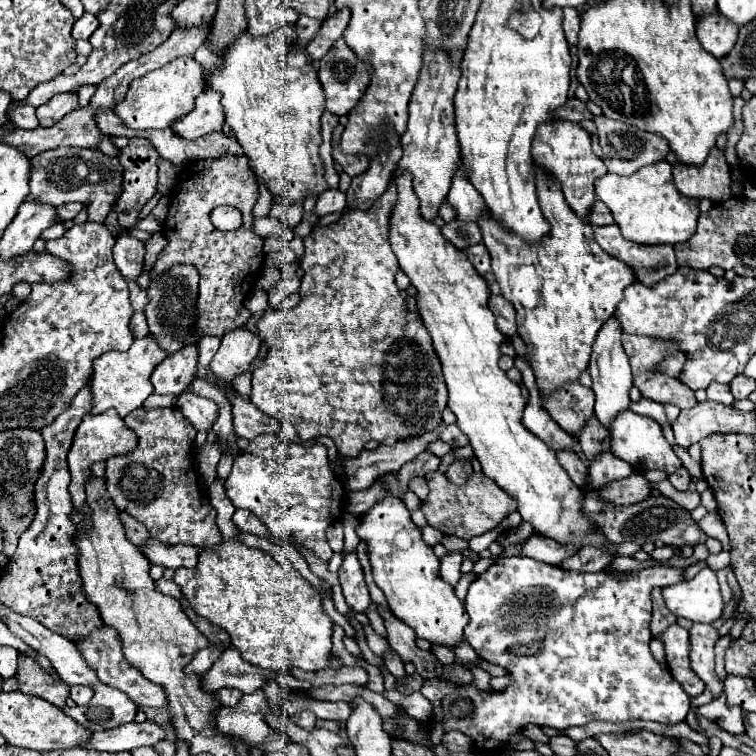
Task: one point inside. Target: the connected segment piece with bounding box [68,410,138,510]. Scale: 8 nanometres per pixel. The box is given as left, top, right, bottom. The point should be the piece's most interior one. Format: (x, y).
(100, 437)

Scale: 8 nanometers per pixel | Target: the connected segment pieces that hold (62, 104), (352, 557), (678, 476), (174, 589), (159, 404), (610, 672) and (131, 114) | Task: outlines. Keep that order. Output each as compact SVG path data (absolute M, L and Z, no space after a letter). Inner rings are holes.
M66 92L66 94L58 94L50 102L38 106L36 116L38 116L40 126L48 128L48 126L54 126L58 120L62 120L68 112L76 110L76 106L78 106L76 92Z
M346 554L340 570L338 570L342 594L346 598L346 604L354 612L368 612L370 608L370 594L364 582L364 574L360 568L360 562L356 554Z
M678 468L674 474L668 476L668 480L670 480L670 484L672 484L676 490L686 492L686 490L688 490L688 484L690 484L690 474L688 474L686 468Z
M160 578L160 580L156 582L156 590L160 590L162 594L166 594L166 596L172 596L177 600L182 599L182 592L180 590L180 587L177 586L172 580Z
M152 394L144 404L144 410L152 410L152 408L166 408L166 406L176 406L176 398L174 396L158 396Z
M512 556L512 558L500 558L496 560L484 574L480 574L468 588L468 594L466 594L466 600L464 600L464 608L466 608L466 614L470 616L470 622L468 626L464 628L464 638L470 642L470 646L476 650L476 654L482 658L482 660L488 660L492 664L498 664L500 668L504 668L508 672L508 686L501 691L495 691L494 694L487 693L485 691L478 690L471 685L464 685L458 688L458 694L450 694L442 700L442 728L444 732L450 732L450 730L458 730L462 734L466 734L472 742L474 742L474 748L480 750L480 752L492 752L492 748L504 748L504 744L508 742L508 738L516 732L520 732L526 724L536 724L536 726L550 726L550 728L556 728L556 730L564 730L564 728L570 728L570 726L584 726L592 720L604 720L604 722L628 722L628 720L652 720L652 722L660 722L660 724L678 724L678 722L684 722L686 720L686 714L690 710L690 696L682 690L682 686L678 686L678 682L674 682L674 678L670 676L670 672L666 668L662 668L662 664L652 656L650 652L650 640L652 640L652 634L650 634L650 614L652 614L652 600L650 600L650 592L654 586L670 586L670 584L678 584L686 580L684 578L684 570L678 570L678 568L672 568L672 566L650 566L650 568L642 568L642 570L632 570L632 572L626 572L626 576L622 578L616 578L612 576L608 570L602 570L602 572L594 572L594 574L578 574L578 572L572 572L572 570L564 570L560 566L552 566L552 564L544 564L544 562L538 562L538 560L532 560L532 558L524 558L524 556ZM538 638L538 644L540 644L540 650L536 654L530 654L530 656L524 656L524 654L510 654L510 646L526 646L526 642L536 642ZM458 698L470 698L472 704L474 704L474 716L472 718L452 718L450 714L450 706L458 700Z
M180 56L174 58L170 64L130 82L124 100L114 106L114 114L124 122L124 126L132 130L170 128L170 122L182 118L182 114L188 114L194 108L194 98L202 90L202 66L198 66L198 62L192 56Z

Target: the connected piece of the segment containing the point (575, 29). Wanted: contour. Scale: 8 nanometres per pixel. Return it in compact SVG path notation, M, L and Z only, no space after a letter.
M564 8L564 32L570 46L576 46L580 32L580 12L576 8Z

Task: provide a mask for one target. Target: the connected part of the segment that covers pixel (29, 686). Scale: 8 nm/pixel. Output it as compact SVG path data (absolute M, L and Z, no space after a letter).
M20 652L18 664L20 664L20 668L16 672L16 680L20 682L20 692L44 698L46 702L50 702L58 708L66 708L66 698L68 698L70 688L64 686L62 680L52 680L36 664L36 660L24 652Z

